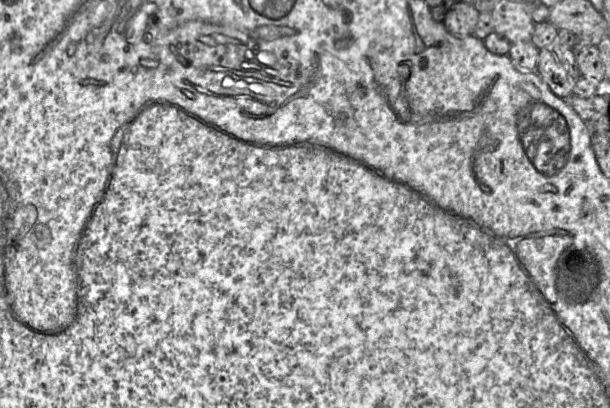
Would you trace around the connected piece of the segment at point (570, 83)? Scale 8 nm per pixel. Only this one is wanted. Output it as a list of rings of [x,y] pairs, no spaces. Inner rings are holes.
[[[540,50],[536,72],[558,97],[566,98],[572,95],[576,80],[555,59],[551,51]]]

